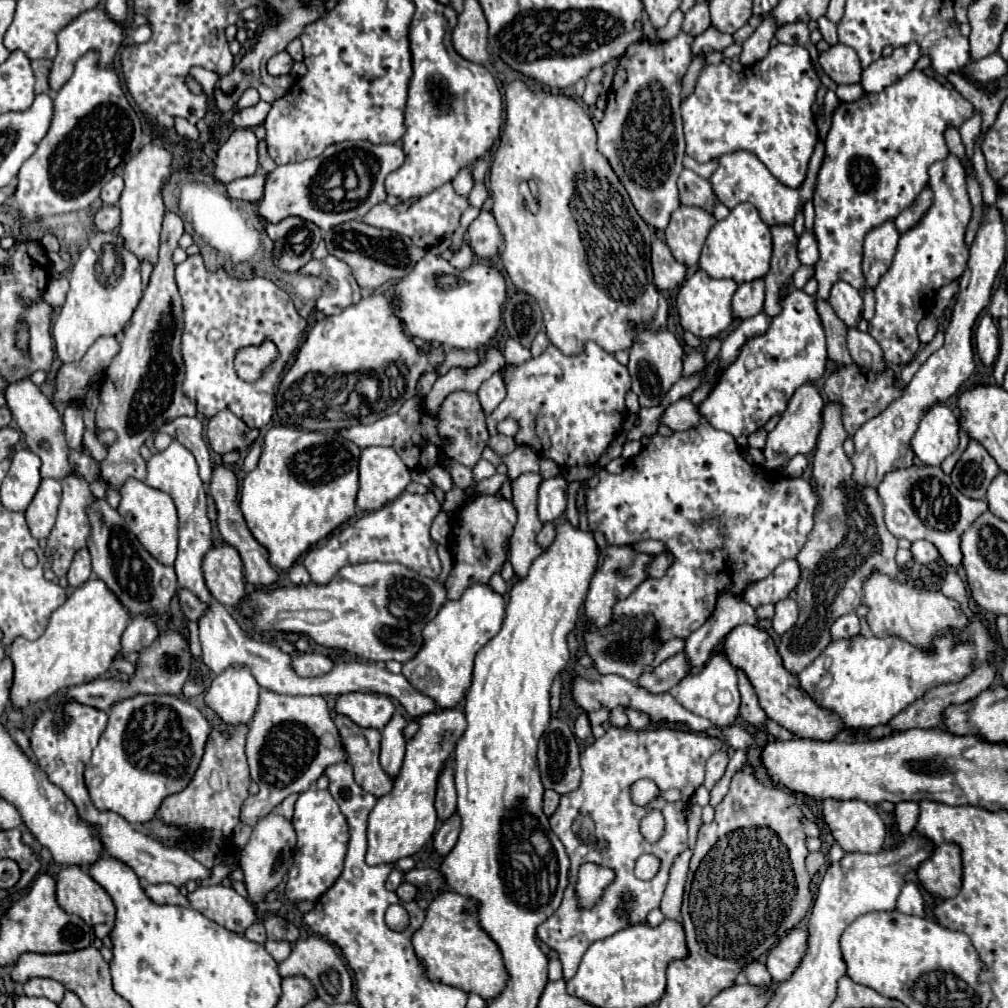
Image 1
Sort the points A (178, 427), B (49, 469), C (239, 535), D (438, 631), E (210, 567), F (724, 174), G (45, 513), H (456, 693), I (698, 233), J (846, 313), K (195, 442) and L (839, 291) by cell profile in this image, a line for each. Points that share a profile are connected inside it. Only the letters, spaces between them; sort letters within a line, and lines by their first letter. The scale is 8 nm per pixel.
A K
B
C
D H
E
F
G
I
J L

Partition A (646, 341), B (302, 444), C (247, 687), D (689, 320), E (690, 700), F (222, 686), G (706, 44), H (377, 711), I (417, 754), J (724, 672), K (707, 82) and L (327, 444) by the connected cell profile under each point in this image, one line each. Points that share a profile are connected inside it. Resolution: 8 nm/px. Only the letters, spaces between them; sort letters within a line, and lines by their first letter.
A
B L
C F
D
E J
G
H
I
K

